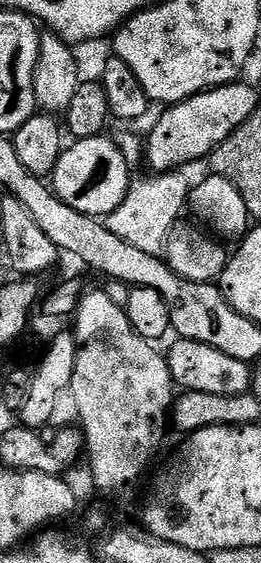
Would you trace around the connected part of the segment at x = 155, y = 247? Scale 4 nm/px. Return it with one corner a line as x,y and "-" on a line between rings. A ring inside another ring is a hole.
180,171
167,173
152,173
149,176
132,175
127,196
123,204
115,212
106,215
104,223
115,236
127,240
135,248
142,249
151,255
162,257
166,246
167,236
173,226
182,217
182,210
188,205
191,181

